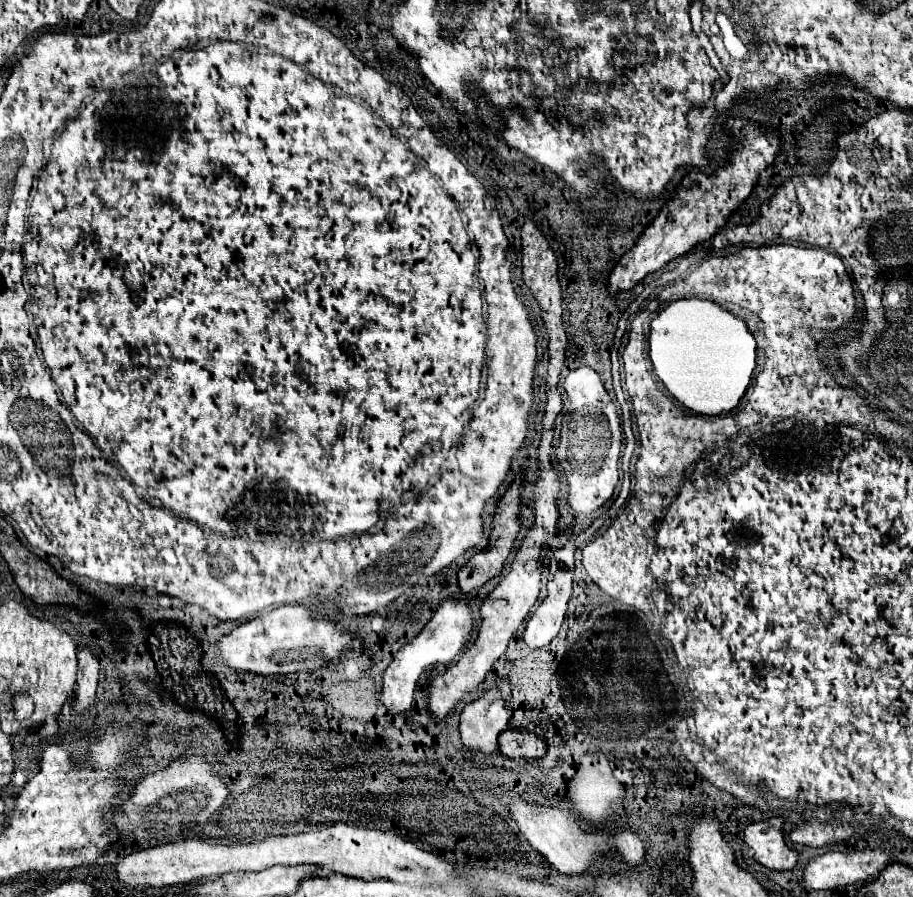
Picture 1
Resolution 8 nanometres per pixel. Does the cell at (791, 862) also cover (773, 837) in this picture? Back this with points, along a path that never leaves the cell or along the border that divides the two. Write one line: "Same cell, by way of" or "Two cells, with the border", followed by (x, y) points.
Same cell, by way of (785, 863), (779, 840)

